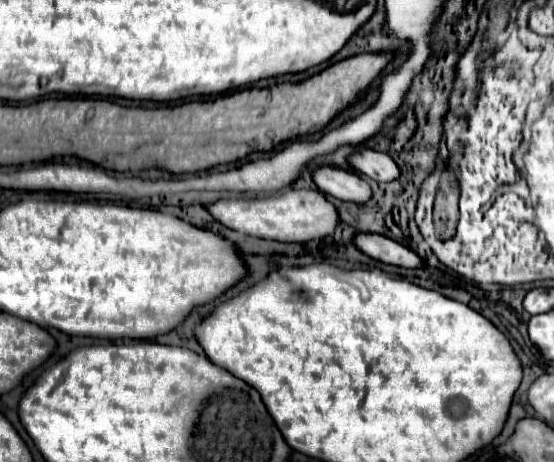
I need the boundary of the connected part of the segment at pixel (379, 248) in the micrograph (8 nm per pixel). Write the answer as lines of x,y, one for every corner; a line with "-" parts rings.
357,234
355,236
355,246
365,252
367,256
383,262
383,264
393,264
401,268
425,268
425,262
419,254
409,250
407,246
379,236
379,234

